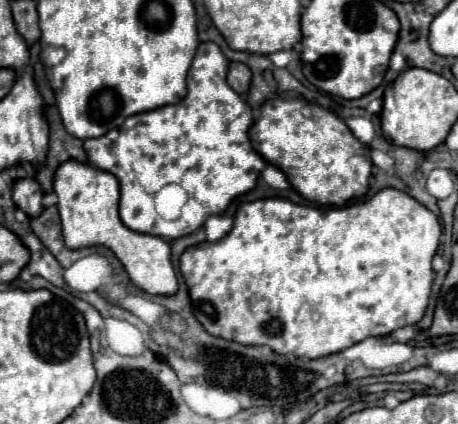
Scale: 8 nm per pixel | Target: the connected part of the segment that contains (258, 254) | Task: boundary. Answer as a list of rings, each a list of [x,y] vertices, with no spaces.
[[[385,188],[377,192],[373,198],[351,204],[345,208],[315,208],[315,206],[301,206],[293,204],[291,200],[285,198],[267,198],[267,200],[255,200],[241,204],[235,216],[233,230],[219,242],[205,242],[195,248],[189,248],[181,256],[181,274],[189,286],[191,294],[191,306],[195,318],[205,326],[205,330],[213,336],[225,338],[225,340],[235,340],[239,344],[251,344],[251,346],[269,346],[277,354],[295,354],[303,358],[323,358],[337,354],[369,336],[389,336],[391,332],[405,328],[409,324],[417,324],[427,310],[429,304],[429,294],[431,294],[431,284],[435,278],[435,272],[431,268],[431,260],[439,248],[439,238],[441,238],[441,224],[439,218],[427,210],[423,204],[419,204],[415,198],[409,194],[395,190],[395,188]]]

